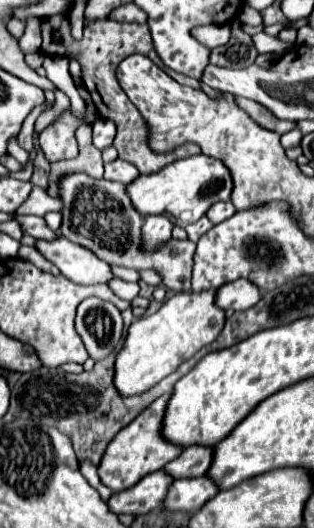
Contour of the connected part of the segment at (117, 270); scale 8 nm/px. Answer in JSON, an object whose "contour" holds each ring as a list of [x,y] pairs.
{"contour":[[[110,266],[115,277],[129,282],[138,282],[140,280],[139,272],[136,270],[122,268],[118,266]]]}

